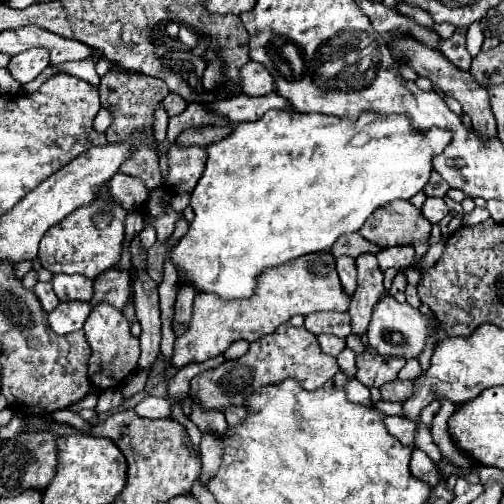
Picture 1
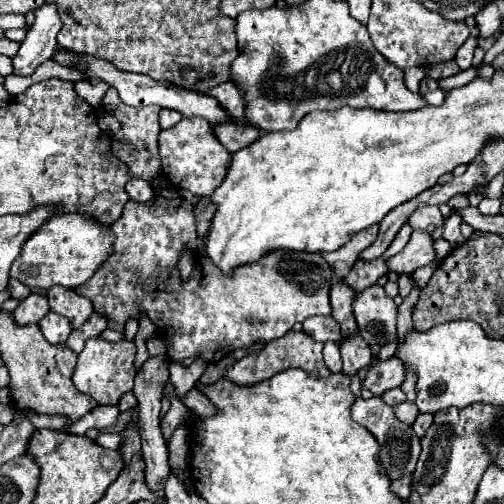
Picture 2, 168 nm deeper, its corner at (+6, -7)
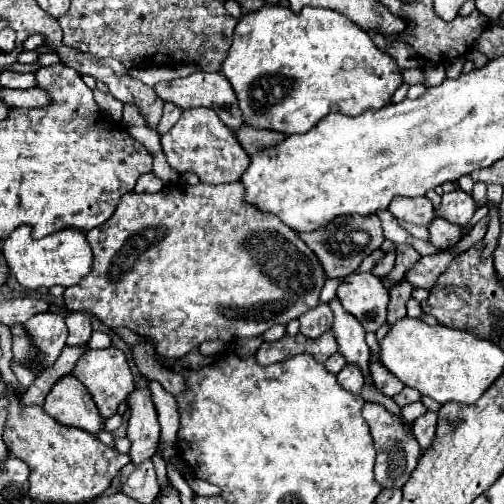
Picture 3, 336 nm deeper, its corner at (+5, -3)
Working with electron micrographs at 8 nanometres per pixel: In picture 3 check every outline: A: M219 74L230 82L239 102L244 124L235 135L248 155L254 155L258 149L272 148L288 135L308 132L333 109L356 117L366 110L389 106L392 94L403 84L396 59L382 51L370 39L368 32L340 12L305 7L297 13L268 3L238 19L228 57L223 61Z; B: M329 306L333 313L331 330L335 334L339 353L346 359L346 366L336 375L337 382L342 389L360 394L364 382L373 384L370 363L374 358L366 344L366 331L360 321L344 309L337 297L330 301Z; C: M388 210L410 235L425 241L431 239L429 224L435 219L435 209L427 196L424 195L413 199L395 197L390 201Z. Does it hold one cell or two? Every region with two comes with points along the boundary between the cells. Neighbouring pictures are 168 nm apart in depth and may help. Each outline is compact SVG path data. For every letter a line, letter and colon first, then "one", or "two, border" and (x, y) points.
A: two, border (244, 124), (275, 130), (286, 136)
B: two, border (346, 365), (353, 364), (360, 371), (365, 381)
C: two, border (398, 219), (413, 222), (428, 226)

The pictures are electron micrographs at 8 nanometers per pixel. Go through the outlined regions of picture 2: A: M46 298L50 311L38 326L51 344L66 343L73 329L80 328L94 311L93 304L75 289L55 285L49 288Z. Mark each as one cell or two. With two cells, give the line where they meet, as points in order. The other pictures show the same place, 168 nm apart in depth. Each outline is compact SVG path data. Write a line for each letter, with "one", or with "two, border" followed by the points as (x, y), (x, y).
A: two, border (50, 311), (52, 310), (57, 314), (63, 315), (74, 328)

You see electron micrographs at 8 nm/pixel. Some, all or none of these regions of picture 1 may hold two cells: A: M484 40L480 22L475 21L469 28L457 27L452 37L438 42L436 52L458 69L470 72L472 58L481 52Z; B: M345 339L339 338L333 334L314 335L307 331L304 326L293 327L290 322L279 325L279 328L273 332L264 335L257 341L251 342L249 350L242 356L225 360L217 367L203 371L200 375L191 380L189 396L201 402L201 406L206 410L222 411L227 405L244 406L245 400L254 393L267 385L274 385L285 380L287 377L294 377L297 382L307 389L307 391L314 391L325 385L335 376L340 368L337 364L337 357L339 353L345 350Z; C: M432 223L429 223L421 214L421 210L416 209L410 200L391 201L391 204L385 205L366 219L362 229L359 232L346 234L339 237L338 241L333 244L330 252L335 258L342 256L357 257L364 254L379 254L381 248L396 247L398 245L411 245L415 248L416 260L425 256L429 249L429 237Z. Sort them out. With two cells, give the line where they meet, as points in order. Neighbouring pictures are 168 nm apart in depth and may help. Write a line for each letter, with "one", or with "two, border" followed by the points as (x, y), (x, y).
A: two, border (468, 28), (465, 33), (465, 47), (472, 57)
B: two, border (318, 335), (316, 337), (318, 345), (335, 358)
C: two, border (359, 232), (366, 240), (373, 241), (381, 247)

